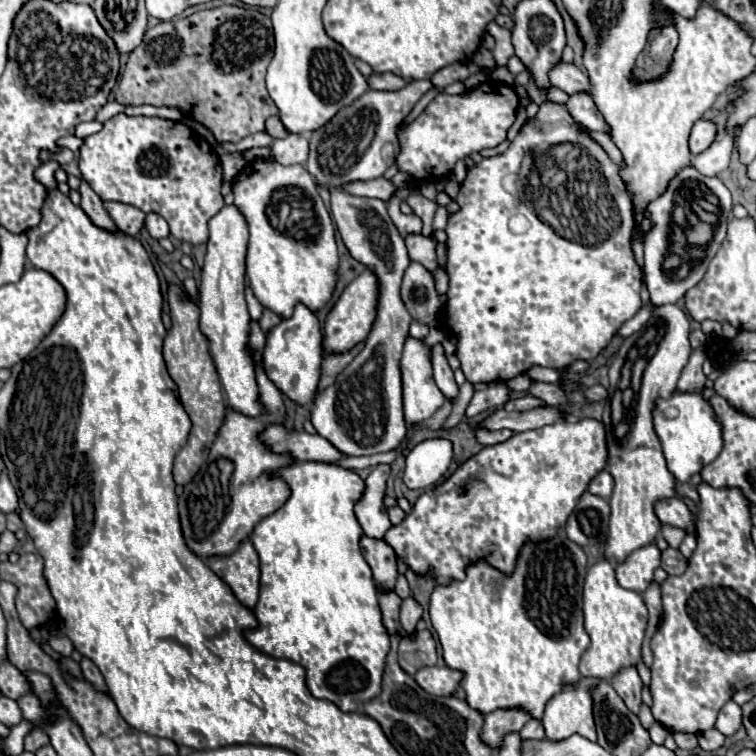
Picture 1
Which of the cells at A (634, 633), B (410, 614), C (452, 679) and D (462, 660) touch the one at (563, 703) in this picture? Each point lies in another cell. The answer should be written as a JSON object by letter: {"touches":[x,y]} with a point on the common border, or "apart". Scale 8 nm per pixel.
{"A":{"touches":[593,676]},"B":"apart","C":"apart","D":{"touches":[557,693]}}

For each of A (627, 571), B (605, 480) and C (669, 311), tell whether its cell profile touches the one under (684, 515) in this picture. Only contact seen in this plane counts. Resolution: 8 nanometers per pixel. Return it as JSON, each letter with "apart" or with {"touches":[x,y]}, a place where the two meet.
{"A":"apart","B":"apart","C":{"touches":[656,502]}}

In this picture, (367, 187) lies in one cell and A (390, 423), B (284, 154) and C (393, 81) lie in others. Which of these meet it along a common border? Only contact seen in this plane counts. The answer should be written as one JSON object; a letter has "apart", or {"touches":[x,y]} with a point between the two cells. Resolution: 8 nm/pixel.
{"A":{"touches":[363,196]},"B":"apart","C":"apart"}

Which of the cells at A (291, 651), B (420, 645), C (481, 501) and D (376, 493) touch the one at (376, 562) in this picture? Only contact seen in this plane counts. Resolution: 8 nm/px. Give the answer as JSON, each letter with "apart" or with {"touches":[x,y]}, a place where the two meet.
{"A":{"touches":[367,563]},"B":"apart","C":{"touches":[391,547]},"D":{"touches":[373,537]}}

